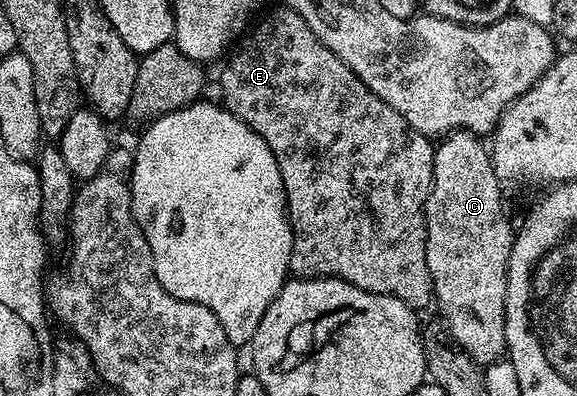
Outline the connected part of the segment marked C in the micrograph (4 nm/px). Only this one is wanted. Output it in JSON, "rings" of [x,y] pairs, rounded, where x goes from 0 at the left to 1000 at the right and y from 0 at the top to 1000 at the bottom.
{"rings":[[[785,328],[752,371],[749,475],[738,508],[738,654],[752,715],[750,760],[759,763],[764,811],[789,864],[821,914],[847,919],[877,894],[877,689],[894,588],[870,523],[872,462],[854,424],[851,381],[827,338]]]}

